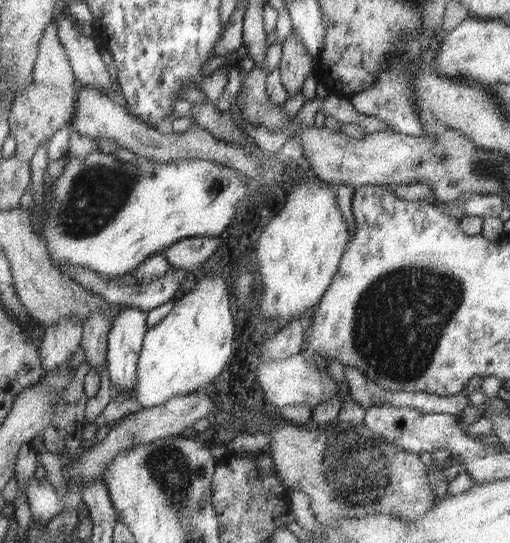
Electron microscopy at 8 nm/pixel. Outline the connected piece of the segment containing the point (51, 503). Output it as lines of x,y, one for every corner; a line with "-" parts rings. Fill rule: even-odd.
31,478
25,484
25,497
28,500
33,523
46,527
49,521
65,508
65,496
57,495
55,487
46,479

